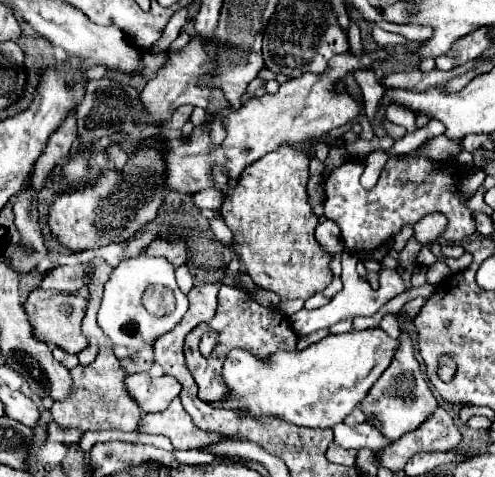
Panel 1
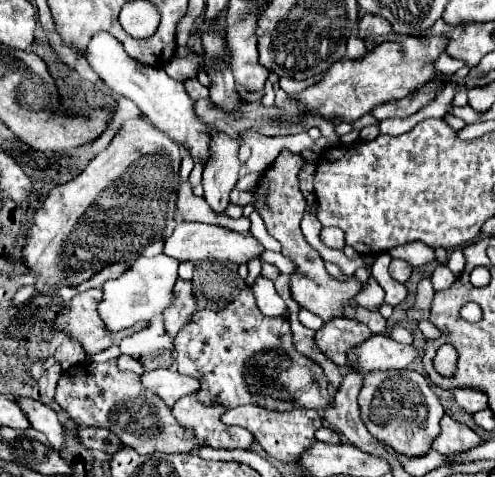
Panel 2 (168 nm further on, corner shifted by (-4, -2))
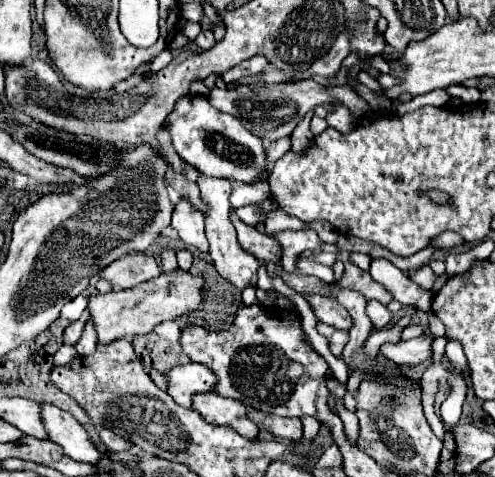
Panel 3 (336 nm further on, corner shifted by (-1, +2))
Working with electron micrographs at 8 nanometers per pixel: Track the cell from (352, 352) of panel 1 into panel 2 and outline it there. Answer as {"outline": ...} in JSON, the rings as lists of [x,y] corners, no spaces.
{"outline":[[[385,334],[371,336],[349,352],[349,366],[359,368],[363,374],[371,370],[401,370],[417,358],[417,348],[411,344],[399,344]]]}

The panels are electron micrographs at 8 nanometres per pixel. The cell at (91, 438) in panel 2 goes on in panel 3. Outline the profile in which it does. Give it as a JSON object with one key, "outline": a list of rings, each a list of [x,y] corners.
{"outline":[[[100,430],[98,434],[100,434],[102,444],[104,444],[108,450],[112,450],[112,452],[122,452],[122,450],[128,450],[128,448],[132,446],[128,440],[116,436],[112,430]]]}

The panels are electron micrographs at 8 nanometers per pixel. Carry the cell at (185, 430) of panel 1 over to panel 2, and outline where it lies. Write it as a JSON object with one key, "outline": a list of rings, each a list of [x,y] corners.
{"outline":[[[183,396],[173,406],[175,418],[181,426],[193,428],[195,436],[213,448],[249,448],[253,434],[239,426],[225,426],[221,416],[227,412],[225,406],[203,404],[195,396]]]}

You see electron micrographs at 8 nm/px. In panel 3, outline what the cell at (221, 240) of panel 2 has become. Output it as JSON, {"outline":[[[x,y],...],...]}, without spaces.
{"outline":[[[233,212],[230,215],[230,220],[232,220],[236,232],[238,232],[238,242],[240,242],[240,246],[244,246],[244,250],[248,250],[258,260],[266,260],[266,262],[268,260],[272,260],[272,262],[280,260],[282,250],[280,250],[280,244],[274,238],[260,234],[256,228],[244,224],[242,220],[238,220],[238,216]]]}

